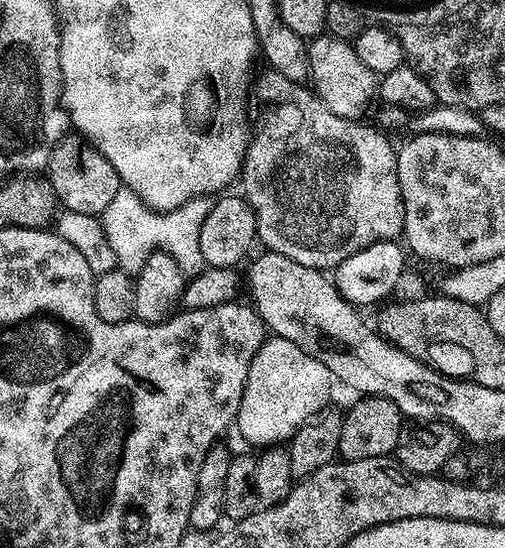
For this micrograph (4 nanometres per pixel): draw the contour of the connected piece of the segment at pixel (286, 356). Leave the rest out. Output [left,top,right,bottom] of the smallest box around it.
[237,336,333,447]

